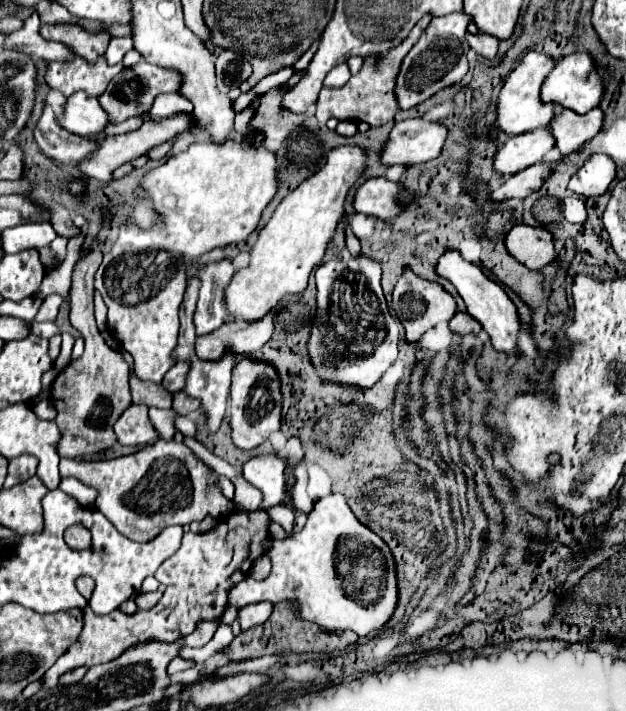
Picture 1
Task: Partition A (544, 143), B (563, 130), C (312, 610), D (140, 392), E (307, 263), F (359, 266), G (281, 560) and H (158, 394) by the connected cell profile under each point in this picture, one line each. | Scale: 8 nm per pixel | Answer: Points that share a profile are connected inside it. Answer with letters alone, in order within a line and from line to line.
A
B
C G
D H
E
F

